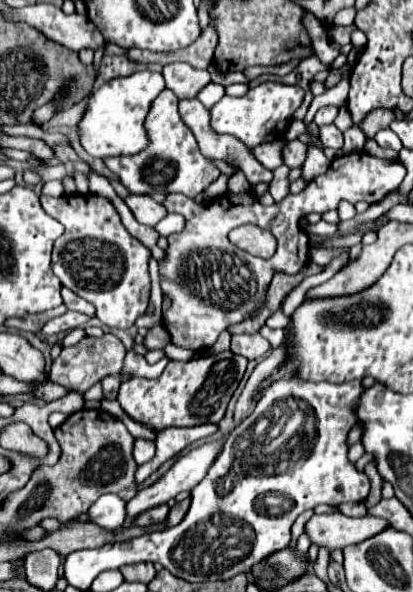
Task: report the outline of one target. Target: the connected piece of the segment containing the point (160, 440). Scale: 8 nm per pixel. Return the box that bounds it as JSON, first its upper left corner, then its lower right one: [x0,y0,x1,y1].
[136,424,218,484]

